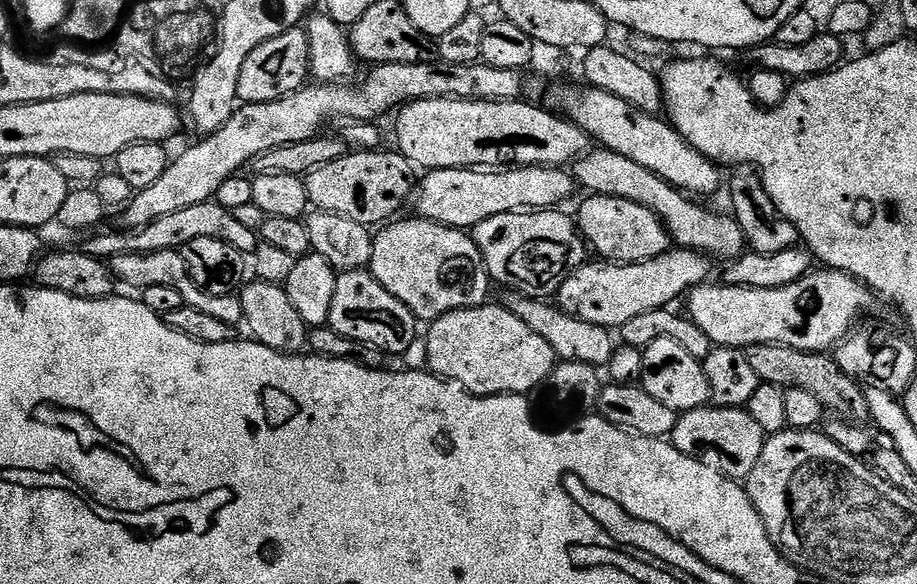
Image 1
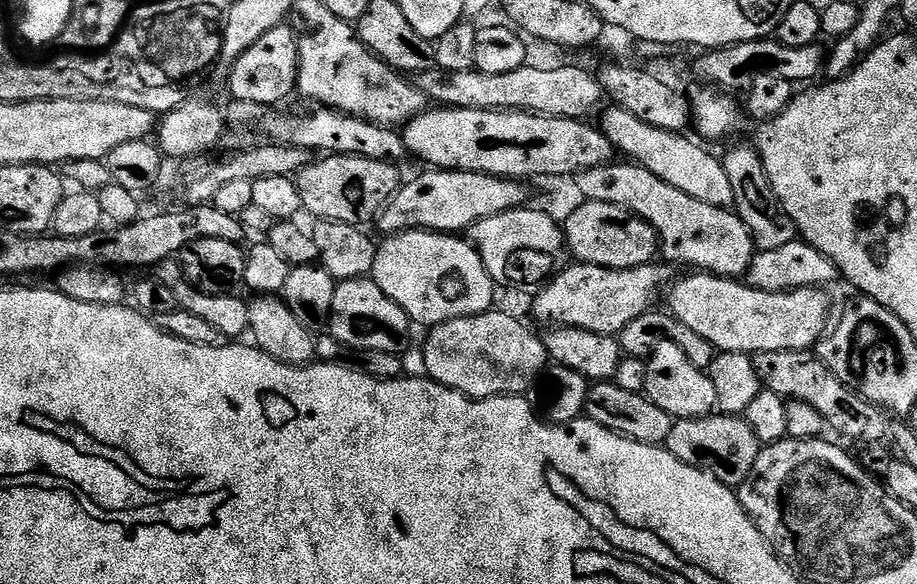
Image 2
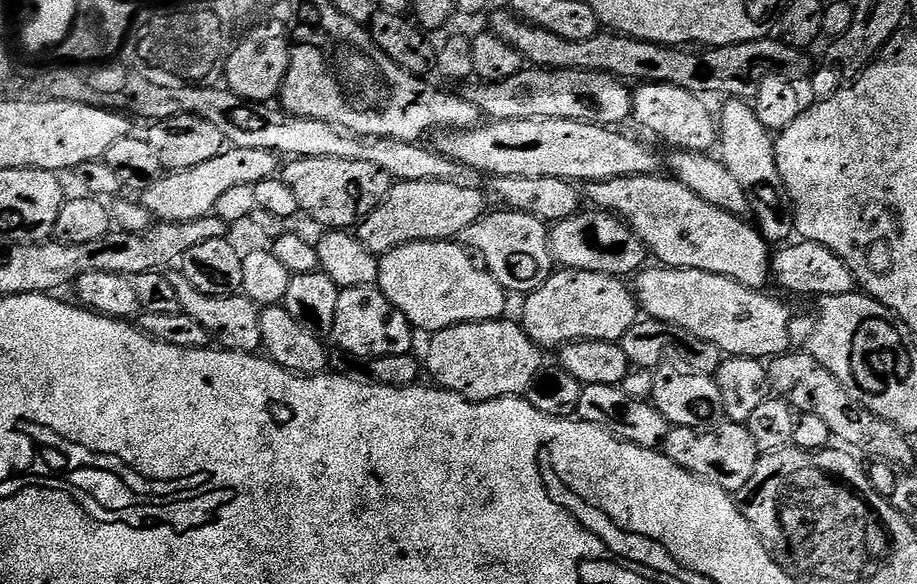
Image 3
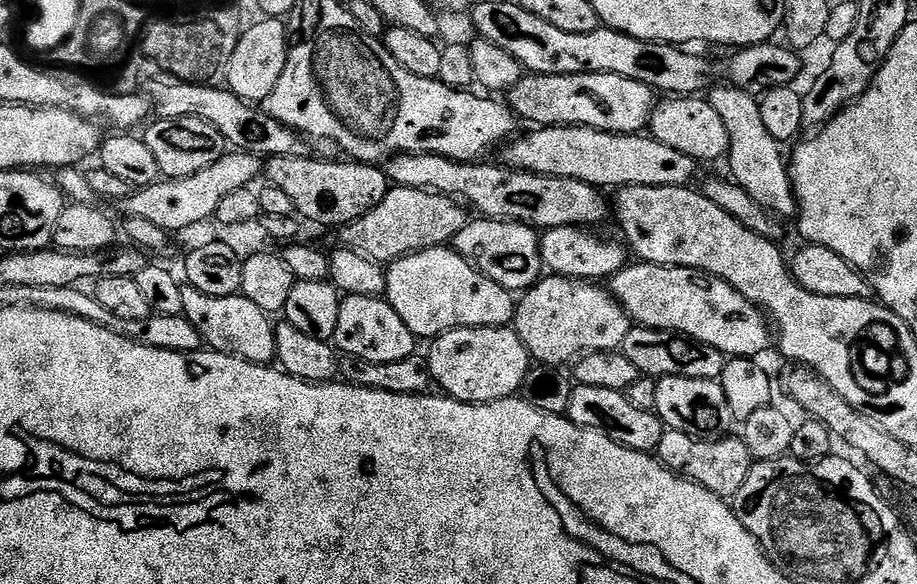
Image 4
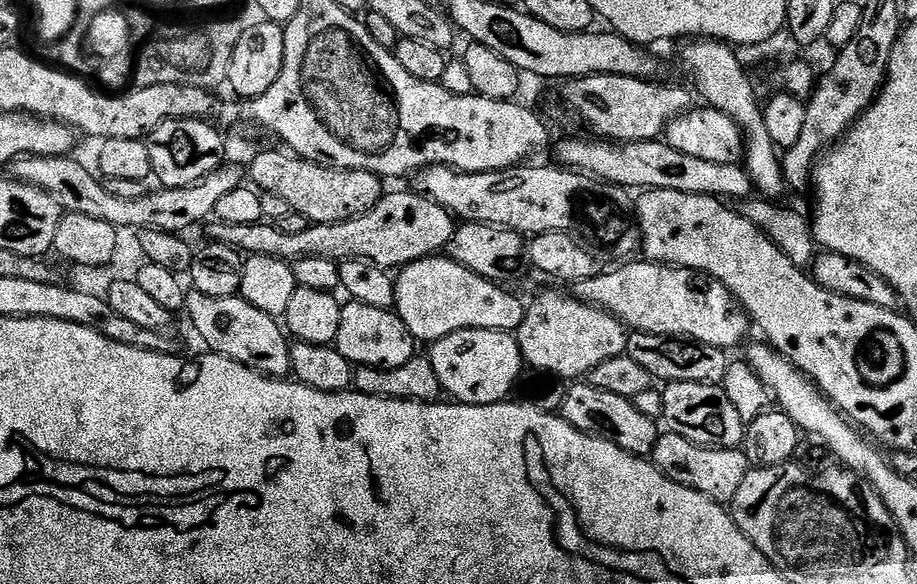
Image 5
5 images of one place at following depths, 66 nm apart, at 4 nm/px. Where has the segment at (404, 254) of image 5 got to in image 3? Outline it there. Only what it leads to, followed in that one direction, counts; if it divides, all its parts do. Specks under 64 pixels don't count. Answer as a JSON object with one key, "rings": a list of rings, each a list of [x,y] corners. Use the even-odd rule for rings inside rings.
{"rings":[[[402,180],[393,183],[384,201],[360,221],[358,235],[371,252],[383,254],[418,240],[452,240],[459,237],[466,226],[478,222],[485,212],[483,194],[468,182]]]}

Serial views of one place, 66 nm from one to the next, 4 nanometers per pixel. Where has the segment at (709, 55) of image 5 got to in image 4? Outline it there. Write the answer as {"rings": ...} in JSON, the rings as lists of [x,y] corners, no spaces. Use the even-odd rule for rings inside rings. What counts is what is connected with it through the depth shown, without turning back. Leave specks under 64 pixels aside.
{"rings":[[[727,82],[713,87],[707,93],[706,99],[714,106],[714,110],[718,110],[718,115],[726,124],[728,135],[726,163],[732,171],[731,179],[738,186],[742,186],[742,190],[746,190],[746,194],[750,194],[750,198],[754,198],[758,206],[762,206],[773,216],[795,217],[798,209],[796,195],[792,193],[790,168],[786,163],[785,153],[784,156],[780,153],[783,152],[782,145],[774,138],[770,138],[770,133],[766,131],[766,125],[762,122],[759,99],[752,92],[744,92]]]}

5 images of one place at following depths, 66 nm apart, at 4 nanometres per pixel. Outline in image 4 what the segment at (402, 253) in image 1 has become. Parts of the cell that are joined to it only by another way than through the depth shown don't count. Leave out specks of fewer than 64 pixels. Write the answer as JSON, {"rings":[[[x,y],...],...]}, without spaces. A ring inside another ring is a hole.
{"rings":[[[451,246],[412,252],[391,261],[386,271],[387,302],[417,338],[435,338],[455,328],[502,328],[515,321],[517,301],[513,293],[498,286]]]}

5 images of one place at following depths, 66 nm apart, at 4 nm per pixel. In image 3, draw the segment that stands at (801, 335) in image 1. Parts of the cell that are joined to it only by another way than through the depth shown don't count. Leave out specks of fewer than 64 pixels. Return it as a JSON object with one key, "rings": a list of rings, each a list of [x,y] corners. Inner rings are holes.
{"rings":[[[645,267],[635,277],[635,280],[637,279],[636,284],[634,283],[636,303],[645,317],[682,326],[682,330],[690,330],[690,334],[698,334],[698,338],[706,338],[706,342],[714,342],[714,346],[718,346],[721,352],[730,356],[771,358],[789,351],[788,331],[792,328],[792,312],[782,301],[767,296],[767,291],[747,288],[737,280],[710,274],[706,270],[655,267]]]}

